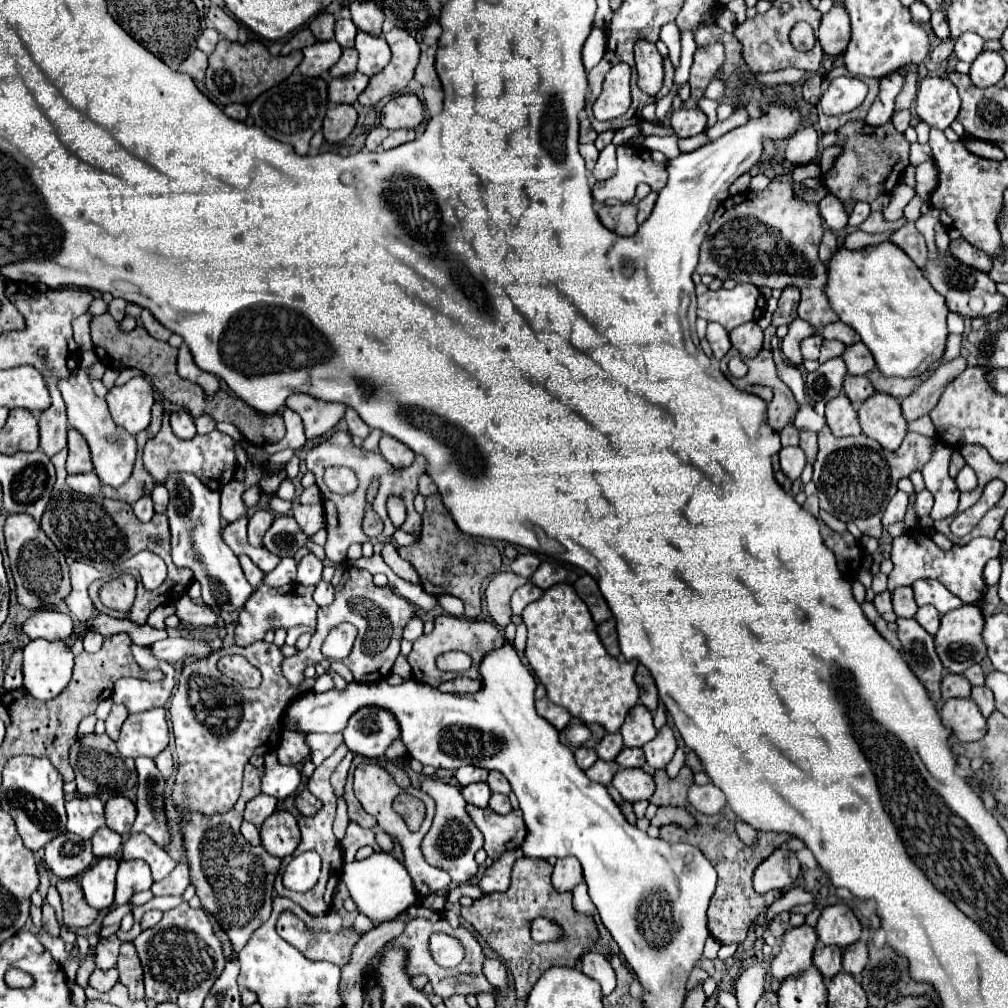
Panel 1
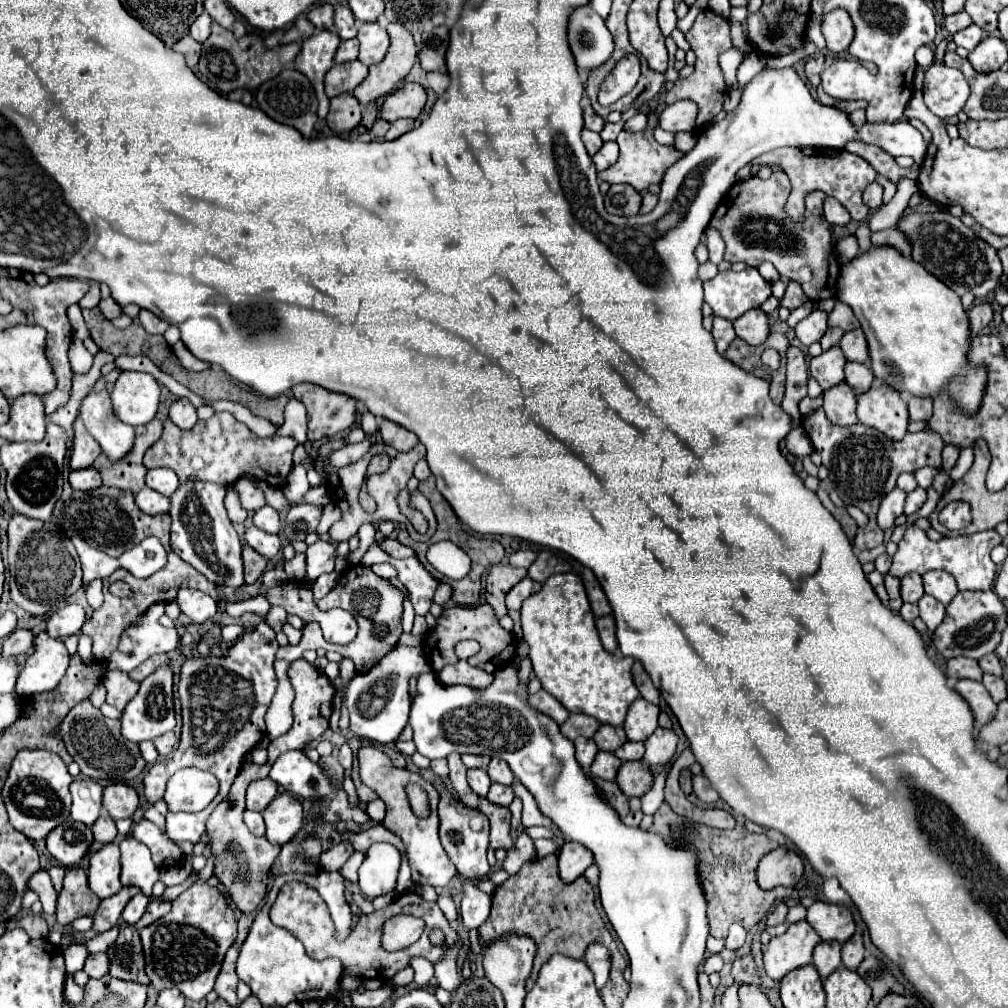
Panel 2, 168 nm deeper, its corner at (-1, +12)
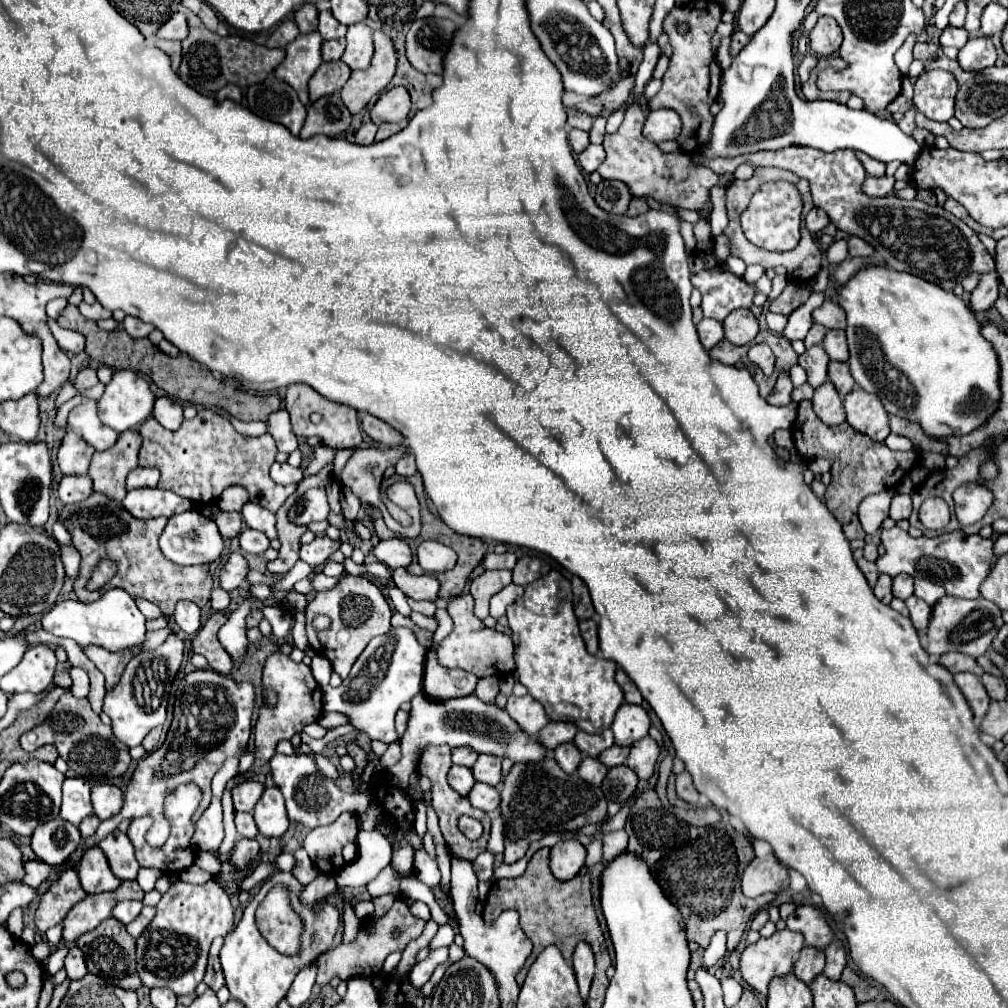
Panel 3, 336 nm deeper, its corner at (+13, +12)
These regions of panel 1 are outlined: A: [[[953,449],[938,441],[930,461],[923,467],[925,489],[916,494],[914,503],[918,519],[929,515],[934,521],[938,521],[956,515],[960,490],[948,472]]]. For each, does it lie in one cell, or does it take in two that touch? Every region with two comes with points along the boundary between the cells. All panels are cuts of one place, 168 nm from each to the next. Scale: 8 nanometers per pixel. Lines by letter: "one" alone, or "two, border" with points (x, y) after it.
A: two, border (925, 489), (933, 498), (929, 514)

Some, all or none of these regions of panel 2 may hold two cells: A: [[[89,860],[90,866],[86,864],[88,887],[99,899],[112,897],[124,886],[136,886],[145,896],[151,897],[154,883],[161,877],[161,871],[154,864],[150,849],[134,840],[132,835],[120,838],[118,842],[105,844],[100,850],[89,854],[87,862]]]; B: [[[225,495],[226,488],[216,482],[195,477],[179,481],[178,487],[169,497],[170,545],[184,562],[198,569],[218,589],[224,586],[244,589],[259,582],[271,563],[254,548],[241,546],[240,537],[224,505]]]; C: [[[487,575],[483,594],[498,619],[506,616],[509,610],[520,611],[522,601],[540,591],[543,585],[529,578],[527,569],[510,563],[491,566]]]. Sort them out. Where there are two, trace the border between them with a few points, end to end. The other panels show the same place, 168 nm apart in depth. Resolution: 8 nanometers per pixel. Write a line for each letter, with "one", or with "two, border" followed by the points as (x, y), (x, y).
A: two, border (118, 842), (120, 852), (119, 881), (123, 886)
B: two, border (243, 547), (241, 559), (243, 579), (246, 585)
C: two, border (527, 575), (505, 594), (504, 602), (509, 609)

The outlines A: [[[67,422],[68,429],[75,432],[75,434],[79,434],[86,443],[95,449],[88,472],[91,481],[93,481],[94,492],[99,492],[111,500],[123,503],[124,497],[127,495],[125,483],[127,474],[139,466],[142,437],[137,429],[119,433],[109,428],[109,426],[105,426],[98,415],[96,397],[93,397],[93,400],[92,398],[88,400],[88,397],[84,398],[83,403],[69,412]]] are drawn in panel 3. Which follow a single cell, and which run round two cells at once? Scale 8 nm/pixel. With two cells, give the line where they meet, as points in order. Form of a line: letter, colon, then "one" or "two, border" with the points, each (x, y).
A: two, border (119, 433), (116, 441), (110, 447), (95, 451)

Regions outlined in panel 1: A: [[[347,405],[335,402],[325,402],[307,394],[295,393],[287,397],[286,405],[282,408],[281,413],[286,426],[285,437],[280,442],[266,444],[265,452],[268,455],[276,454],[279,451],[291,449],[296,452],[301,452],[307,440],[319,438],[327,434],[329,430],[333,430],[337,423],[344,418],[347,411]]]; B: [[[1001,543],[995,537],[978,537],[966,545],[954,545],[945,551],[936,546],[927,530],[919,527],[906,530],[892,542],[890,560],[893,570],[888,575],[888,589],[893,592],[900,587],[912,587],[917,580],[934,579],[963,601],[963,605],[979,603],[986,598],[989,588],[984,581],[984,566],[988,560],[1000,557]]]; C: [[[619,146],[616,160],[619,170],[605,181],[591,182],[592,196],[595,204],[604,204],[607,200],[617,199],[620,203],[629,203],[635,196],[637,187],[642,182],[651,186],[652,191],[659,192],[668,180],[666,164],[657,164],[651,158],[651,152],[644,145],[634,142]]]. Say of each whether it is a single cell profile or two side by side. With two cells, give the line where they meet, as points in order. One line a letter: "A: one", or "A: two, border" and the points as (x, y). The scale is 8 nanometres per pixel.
A: two, border (285, 407), (289, 407), (299, 416), (303, 426), (303, 433), (308, 438)
B: one
C: one

